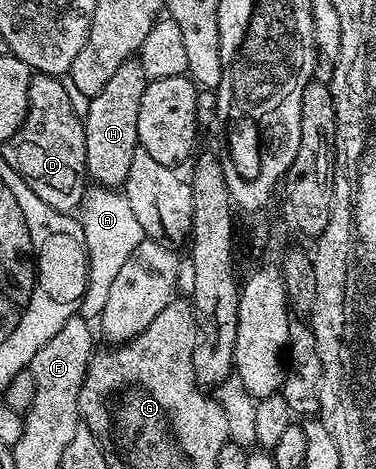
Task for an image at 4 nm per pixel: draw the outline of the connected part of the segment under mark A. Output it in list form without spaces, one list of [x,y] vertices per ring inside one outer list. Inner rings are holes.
[[[90,187],[82,194],[80,224],[86,236],[86,251],[90,259],[90,280],[86,287],[85,300],[100,303],[106,297],[116,271],[124,263],[127,253],[132,252],[144,240],[140,223],[128,207],[125,192],[114,187]]]

